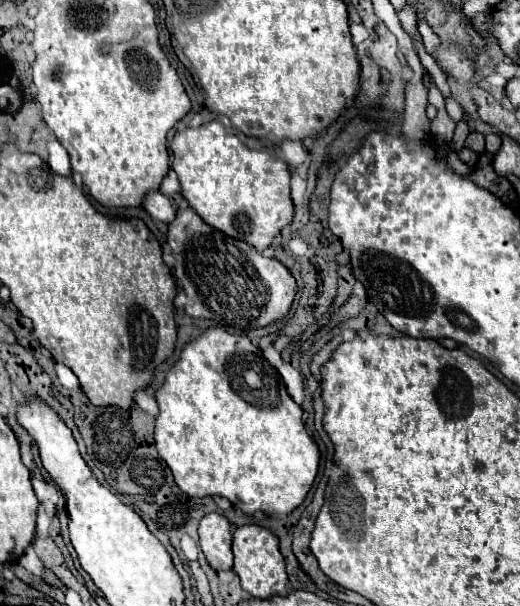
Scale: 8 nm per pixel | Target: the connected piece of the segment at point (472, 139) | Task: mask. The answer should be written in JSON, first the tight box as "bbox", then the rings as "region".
{"bbox":[465,133,485,154],"region":[[[481,133],[477,136],[470,135],[465,141],[465,146],[476,154],[483,154],[485,152],[485,138]]]}

